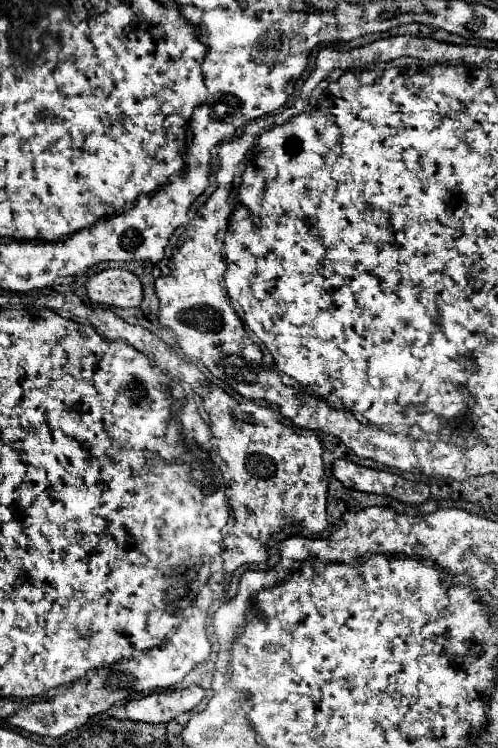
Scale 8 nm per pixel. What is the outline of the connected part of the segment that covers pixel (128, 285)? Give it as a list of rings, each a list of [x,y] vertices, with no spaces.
[[[107,268],[87,282],[87,294],[95,304],[117,308],[135,308],[143,302],[141,280],[121,268]]]

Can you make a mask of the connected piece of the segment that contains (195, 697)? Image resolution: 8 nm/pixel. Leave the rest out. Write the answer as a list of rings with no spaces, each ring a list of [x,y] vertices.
[[[187,686],[181,690],[153,692],[145,698],[131,700],[125,704],[127,718],[149,724],[167,724],[183,712],[191,712],[205,698],[201,686]]]

